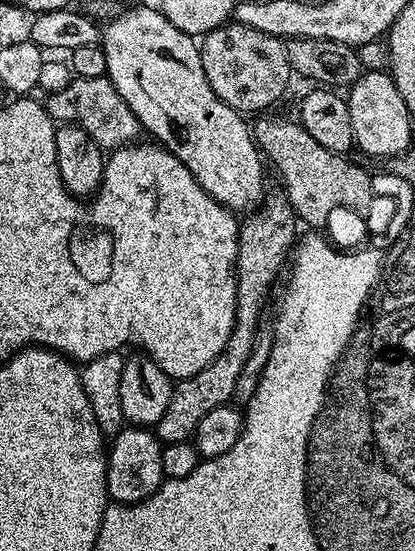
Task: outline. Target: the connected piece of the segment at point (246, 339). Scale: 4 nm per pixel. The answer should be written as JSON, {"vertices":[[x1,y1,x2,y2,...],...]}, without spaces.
{"vertices":[[282,191,268,192,254,211,242,218,239,227,239,246,235,260,235,322,233,331,225,343,223,352,213,359,197,375,182,378,172,388,169,407,165,415,153,427,155,436,163,443,177,443,194,438,197,423,213,411,213,407,226,405,234,398,235,384,245,363,251,357,259,333,259,320,263,317,263,308,267,305,267,292,275,285,279,277,279,268,283,265,283,256,292,250,296,242,295,208,289,203,287,194]]}

